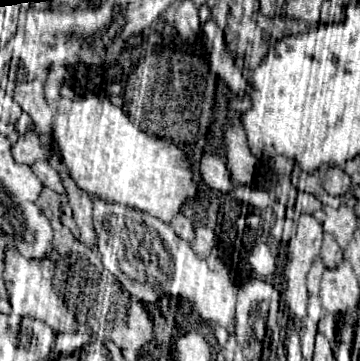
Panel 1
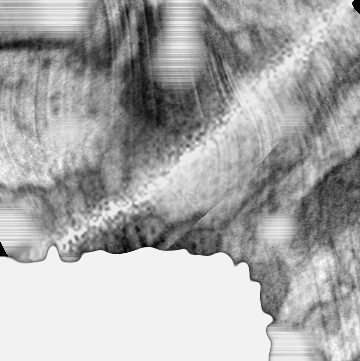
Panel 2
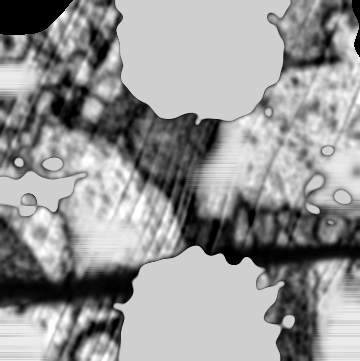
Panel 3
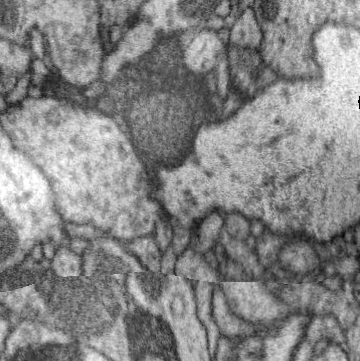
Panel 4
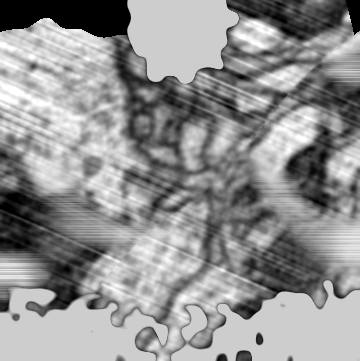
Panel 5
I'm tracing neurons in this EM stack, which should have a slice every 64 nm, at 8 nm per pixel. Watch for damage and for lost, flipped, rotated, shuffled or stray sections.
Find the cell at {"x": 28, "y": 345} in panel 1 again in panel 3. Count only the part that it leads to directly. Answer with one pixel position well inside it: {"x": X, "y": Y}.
{"x": 45, "y": 325}

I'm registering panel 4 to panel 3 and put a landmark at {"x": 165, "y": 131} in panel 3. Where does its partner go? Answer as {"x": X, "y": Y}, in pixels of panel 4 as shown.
{"x": 158, "y": 123}

